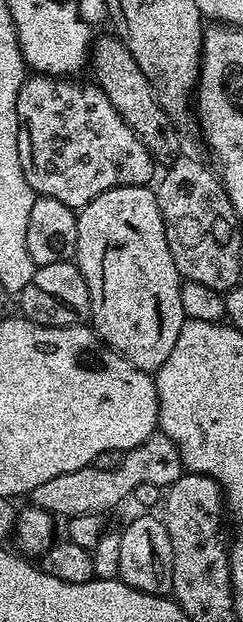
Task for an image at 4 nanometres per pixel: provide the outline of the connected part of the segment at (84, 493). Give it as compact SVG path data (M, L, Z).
M153 433L145 443L132 448L121 459L124 460L121 461L120 468L117 471L111 471L108 467L100 467L101 465L89 465L82 469L74 469L74 473L58 473L58 477L50 477L50 481L45 481L43 485L38 485L30 493L31 506L43 511L49 511L53 517L60 518L61 515L61 520L64 521L74 517L82 517L83 515L103 516L105 514L104 511L118 506L127 495L129 498L135 493L138 485L158 485L162 489L167 489L172 486L174 481L178 481L186 471L174 441L170 441L170 437L166 437L162 433Z

